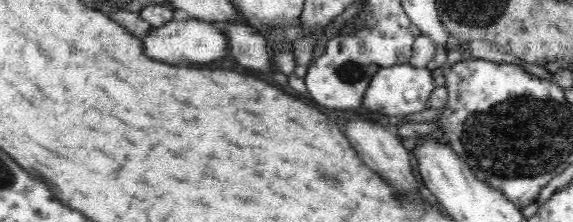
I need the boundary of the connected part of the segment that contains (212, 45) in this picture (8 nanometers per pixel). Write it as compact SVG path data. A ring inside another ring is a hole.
M184 16L177 17L162 27L152 27L151 32L142 39L143 47L147 43L147 57L159 57L159 61L171 63L209 63L229 53L229 38L221 27Z

